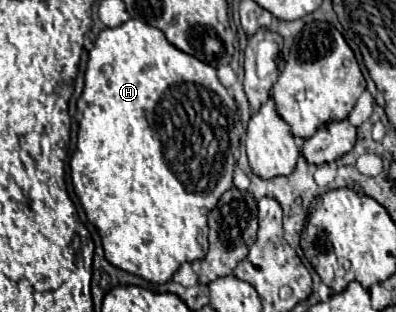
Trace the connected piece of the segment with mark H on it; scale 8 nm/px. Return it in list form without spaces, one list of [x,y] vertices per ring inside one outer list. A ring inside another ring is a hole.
[[[128,19],[120,27],[104,29],[96,39],[94,49],[90,51],[86,83],[84,83],[82,97],[78,99],[78,123],[80,123],[78,147],[70,157],[72,183],[80,203],[84,205],[87,220],[92,225],[96,225],[102,237],[106,259],[112,265],[128,273],[140,275],[152,283],[166,283],[168,279],[172,279],[172,275],[182,263],[186,261],[192,263],[194,259],[202,259],[208,247],[208,223],[206,223],[208,213],[216,207],[220,195],[232,187],[232,171],[234,171],[234,161],[236,161],[234,151],[238,149],[238,141],[242,133],[242,123],[236,111],[236,101],[228,93],[228,89],[218,81],[216,69],[194,59],[192,55],[186,55],[184,51],[178,51],[174,45],[166,43],[166,37],[162,35],[162,31],[138,19]]]

